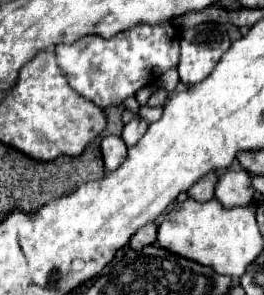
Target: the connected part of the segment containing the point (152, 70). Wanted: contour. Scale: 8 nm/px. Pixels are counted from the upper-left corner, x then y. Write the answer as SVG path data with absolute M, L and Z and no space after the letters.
M172 21L134 25L110 39L86 35L72 45L60 43L56 45L56 57L70 87L100 109L106 109L110 105L122 105L124 99L132 97L138 89L154 83L162 73L178 65L180 33Z

